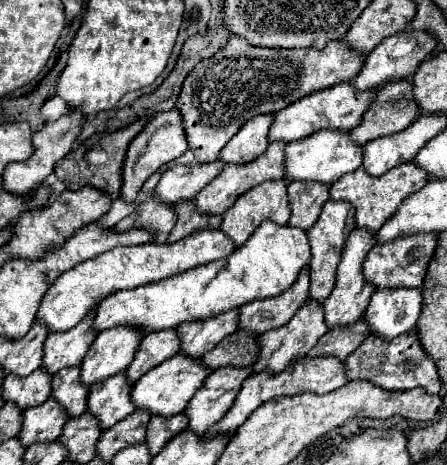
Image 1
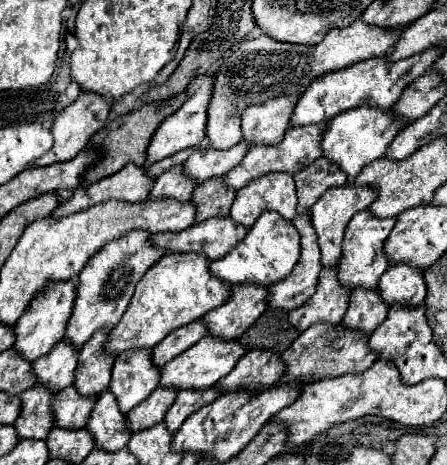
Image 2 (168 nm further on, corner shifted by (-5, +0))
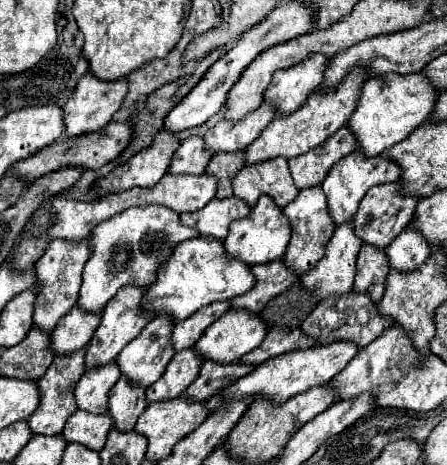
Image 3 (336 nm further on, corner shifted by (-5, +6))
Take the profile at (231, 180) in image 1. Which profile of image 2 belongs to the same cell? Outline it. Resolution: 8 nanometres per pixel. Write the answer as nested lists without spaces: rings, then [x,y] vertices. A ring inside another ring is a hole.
[[[327,122],[321,124],[305,124],[305,126],[293,126],[287,130],[285,138],[279,144],[253,144],[249,148],[249,152],[245,154],[245,158],[241,160],[241,164],[237,164],[231,172],[225,174],[225,182],[233,188],[239,190],[243,188],[247,182],[251,182],[253,178],[259,178],[263,174],[269,172],[287,172],[287,174],[297,174],[299,170],[303,170],[305,166],[309,166],[313,160],[317,160],[321,156],[321,136],[327,128]]]

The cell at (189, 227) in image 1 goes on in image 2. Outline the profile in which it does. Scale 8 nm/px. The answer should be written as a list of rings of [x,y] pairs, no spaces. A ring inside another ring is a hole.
[[[217,176],[197,184],[191,200],[197,206],[195,222],[203,222],[211,216],[229,216],[229,208],[235,200],[235,190],[225,184],[225,176]]]

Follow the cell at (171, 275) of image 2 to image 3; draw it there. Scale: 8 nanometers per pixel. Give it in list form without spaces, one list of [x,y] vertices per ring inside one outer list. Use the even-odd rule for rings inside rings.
[[[199,236],[177,244],[171,256],[157,268],[155,282],[145,290],[141,310],[153,316],[169,316],[175,324],[189,318],[203,306],[245,294],[253,282],[255,278],[249,272],[249,266],[229,258],[221,240]]]

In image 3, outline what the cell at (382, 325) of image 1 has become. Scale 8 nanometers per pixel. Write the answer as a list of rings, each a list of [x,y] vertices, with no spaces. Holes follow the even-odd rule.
[[[407,226],[387,248],[385,254],[389,258],[389,266],[399,272],[413,272],[421,264],[427,262],[431,248],[425,238]]]

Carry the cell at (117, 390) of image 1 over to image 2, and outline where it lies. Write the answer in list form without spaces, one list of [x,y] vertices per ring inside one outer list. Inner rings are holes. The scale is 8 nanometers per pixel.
[[[151,350],[123,352],[115,358],[109,392],[115,394],[119,408],[127,414],[133,406],[143,402],[159,386],[159,366],[153,366]]]

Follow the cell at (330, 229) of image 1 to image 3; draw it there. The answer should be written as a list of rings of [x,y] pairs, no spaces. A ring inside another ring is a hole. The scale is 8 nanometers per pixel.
[[[353,152],[349,154],[347,158],[339,160],[327,174],[325,182],[321,184],[325,196],[327,196],[327,206],[329,206],[329,214],[335,222],[335,226],[343,224],[343,222],[349,222],[355,212],[357,212],[357,206],[359,202],[363,200],[363,196],[367,194],[369,188],[373,186],[379,186],[379,184],[387,184],[387,182],[397,182],[399,178],[399,166],[395,162],[385,162],[385,158],[367,158],[363,160],[359,152]]]

